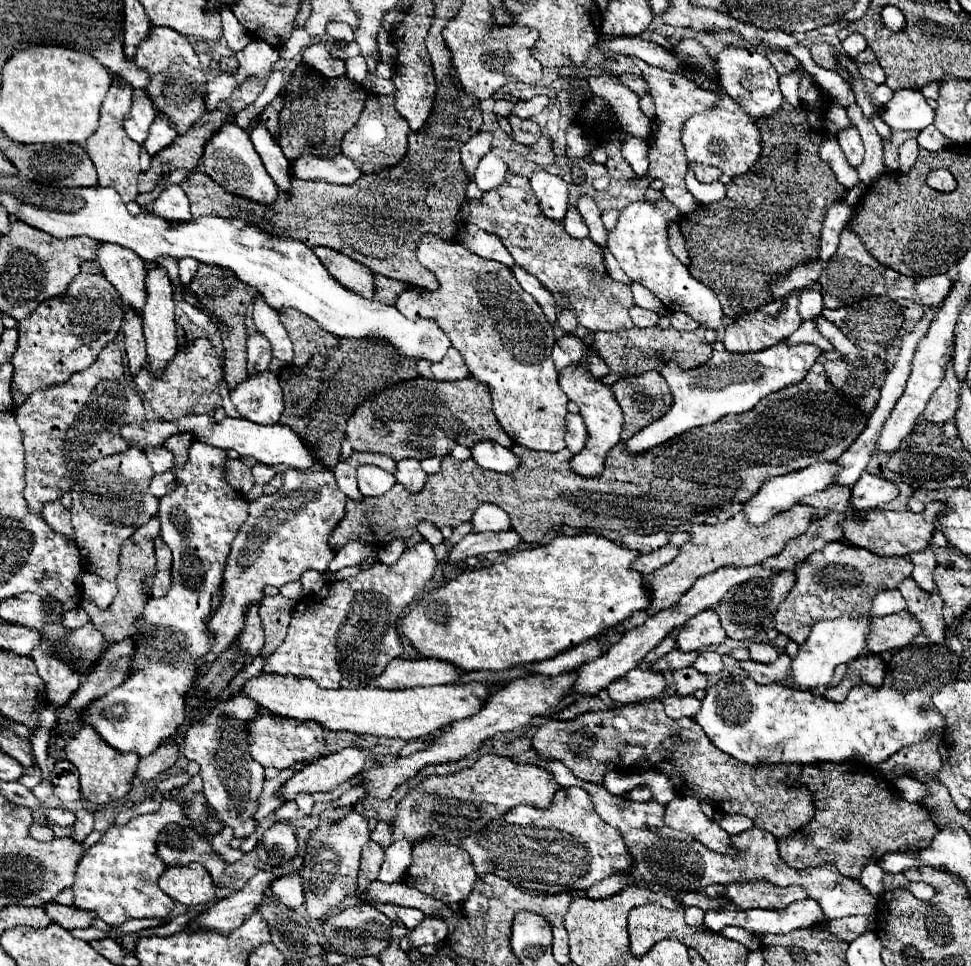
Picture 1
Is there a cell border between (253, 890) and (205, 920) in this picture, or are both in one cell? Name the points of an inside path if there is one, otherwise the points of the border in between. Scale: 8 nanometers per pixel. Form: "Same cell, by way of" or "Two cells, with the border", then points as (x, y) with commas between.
Same cell, by way of (233, 912)

